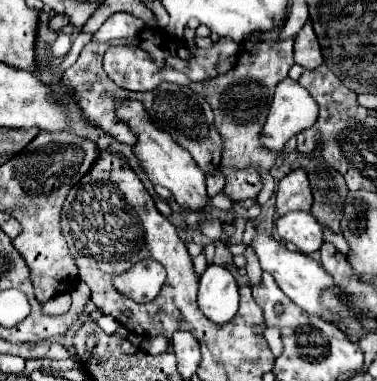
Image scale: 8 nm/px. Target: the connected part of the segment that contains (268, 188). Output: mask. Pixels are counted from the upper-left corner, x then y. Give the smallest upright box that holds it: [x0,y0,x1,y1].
[258,170,276,202]

